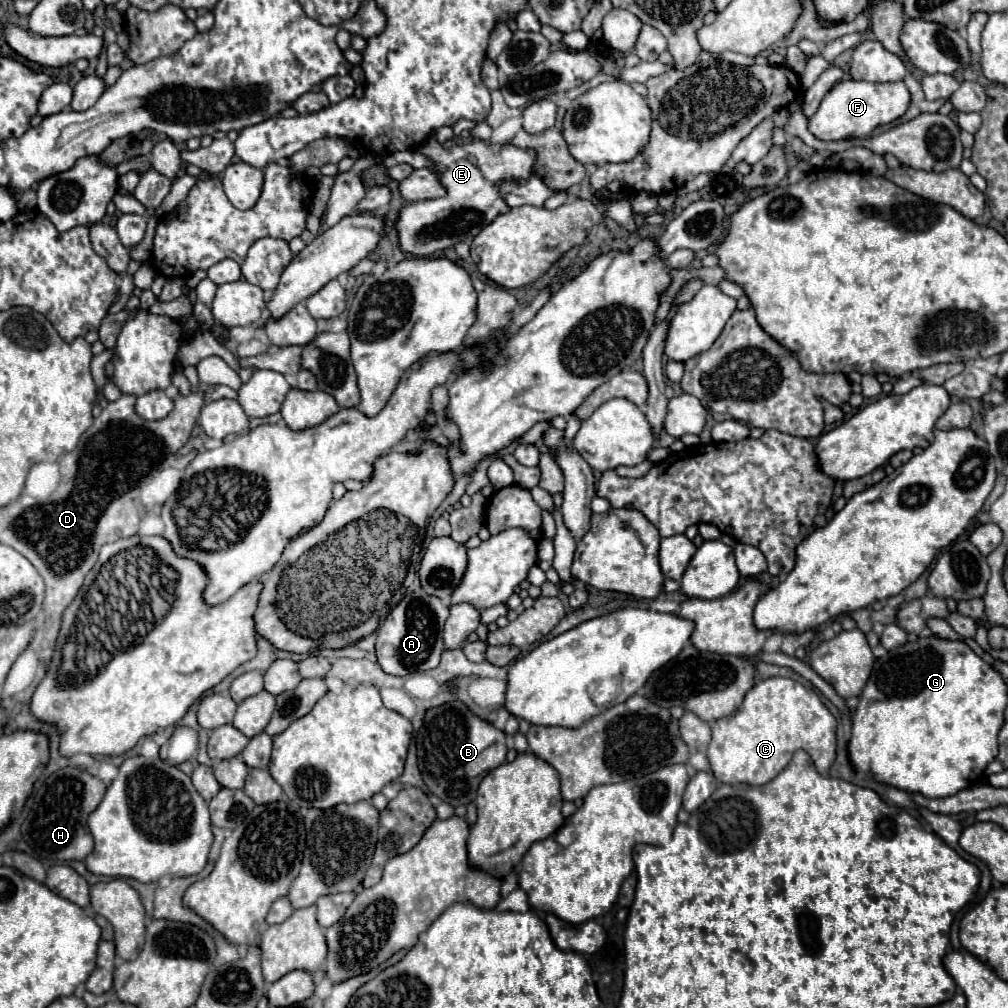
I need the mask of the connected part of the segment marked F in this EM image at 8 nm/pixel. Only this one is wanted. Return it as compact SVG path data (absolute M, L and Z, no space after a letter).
M843 80L833 86L813 118L809 118L809 132L825 142L849 140L849 138L865 138L877 126L895 122L901 118L911 102L911 94L905 82L887 82L887 84L873 84L873 82L857 82L857 80Z

